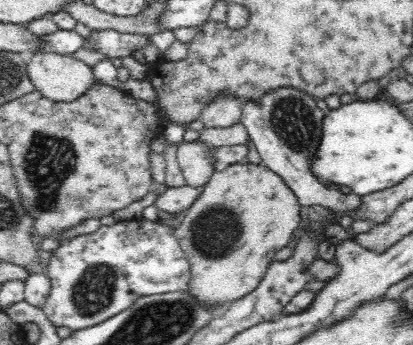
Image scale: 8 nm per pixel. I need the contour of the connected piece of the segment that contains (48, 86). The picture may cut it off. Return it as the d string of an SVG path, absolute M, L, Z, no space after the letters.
M36 53L28 65L28 78L36 91L51 101L70 103L86 95L97 82L90 65L72 54Z

